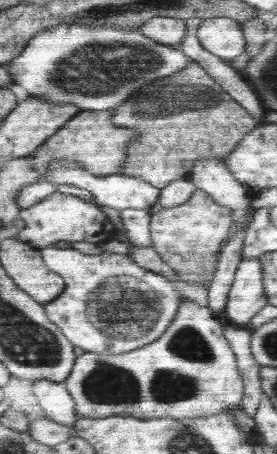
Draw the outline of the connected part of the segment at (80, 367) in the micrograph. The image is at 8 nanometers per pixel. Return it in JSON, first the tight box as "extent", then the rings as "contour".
{"extent":[64,300,257,434],"contour":[[[184,300],[166,331],[156,341],[126,353],[98,355],[85,352],[78,356],[70,375],[64,380],[77,415],[184,420],[230,412],[238,427],[257,434],[254,418],[240,408],[244,396],[243,379],[223,333],[223,322],[211,314],[208,306]]]}

